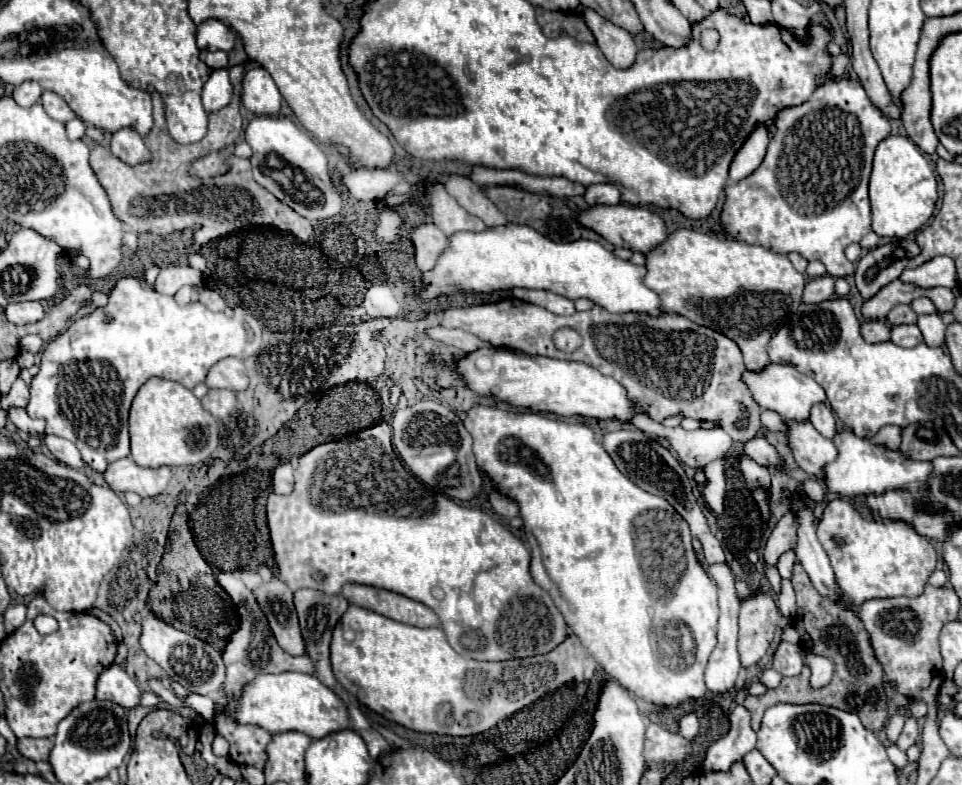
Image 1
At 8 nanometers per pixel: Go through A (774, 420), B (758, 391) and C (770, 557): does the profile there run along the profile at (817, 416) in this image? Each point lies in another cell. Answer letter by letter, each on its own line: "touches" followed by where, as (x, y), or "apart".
A: apart
B: touches (812, 406)
C: apart

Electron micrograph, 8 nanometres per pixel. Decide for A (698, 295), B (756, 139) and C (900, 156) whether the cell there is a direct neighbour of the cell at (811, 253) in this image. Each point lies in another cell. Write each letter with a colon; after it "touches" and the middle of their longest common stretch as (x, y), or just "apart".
A: touches (759, 245)
B: touches (760, 162)
C: touches (869, 181)

